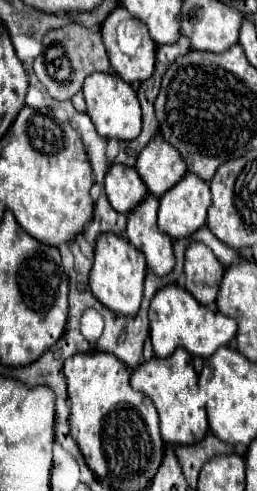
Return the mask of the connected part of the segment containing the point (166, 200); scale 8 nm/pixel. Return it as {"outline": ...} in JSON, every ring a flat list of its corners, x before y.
{"outline":[[188,172,174,188,160,196,158,228,172,240,188,238,206,224,206,212,212,204,208,182]]}

